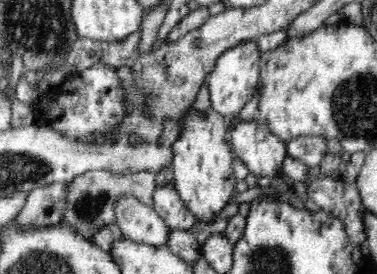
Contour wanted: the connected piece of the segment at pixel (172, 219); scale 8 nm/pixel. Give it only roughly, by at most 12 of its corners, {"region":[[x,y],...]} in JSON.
{"region":[[158,185],[152,208],[169,230],[197,221],[174,185]]}

